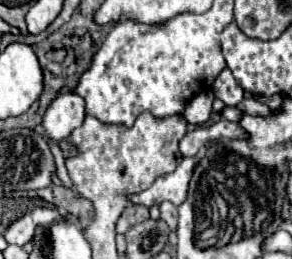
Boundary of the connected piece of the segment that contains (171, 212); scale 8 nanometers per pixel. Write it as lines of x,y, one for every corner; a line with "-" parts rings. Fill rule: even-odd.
163,201
159,205
159,209
161,209
161,219
169,225
171,231
175,231
175,227
177,227
177,207
169,201

